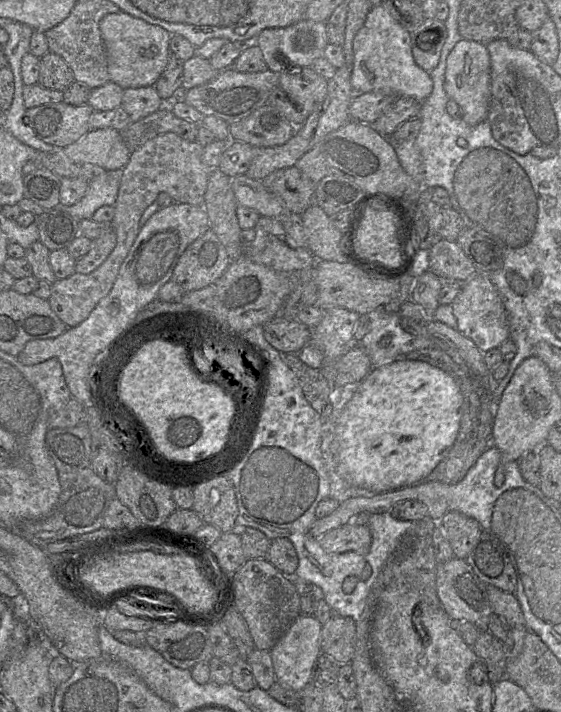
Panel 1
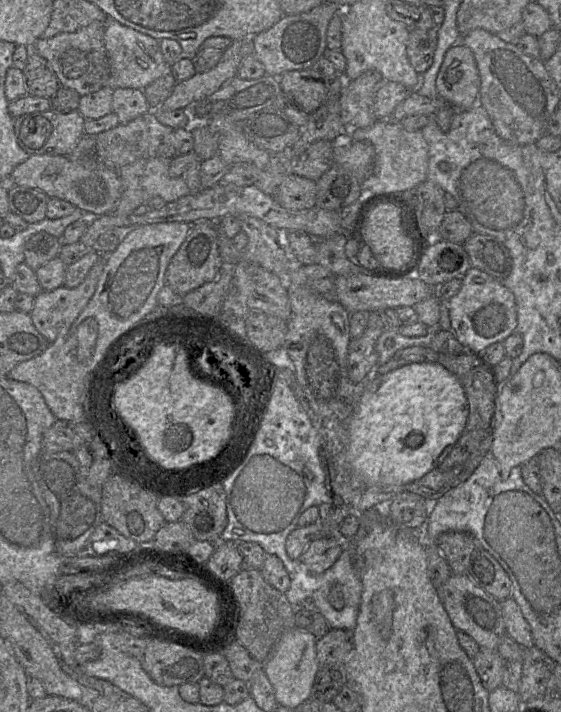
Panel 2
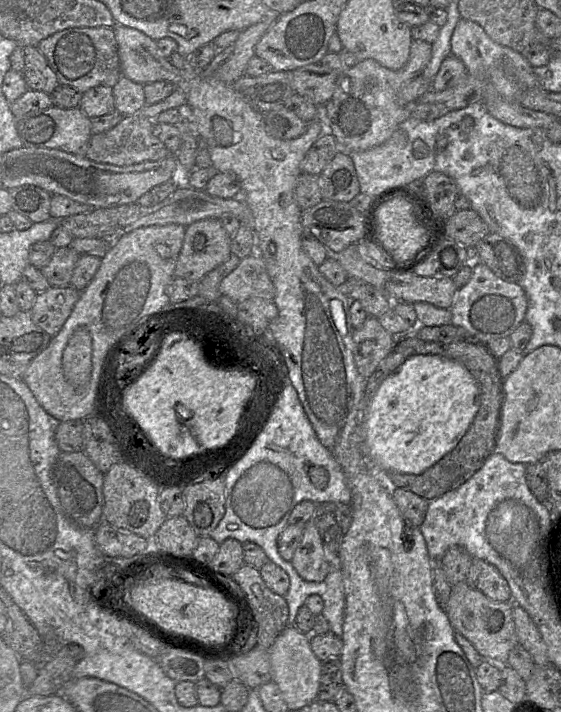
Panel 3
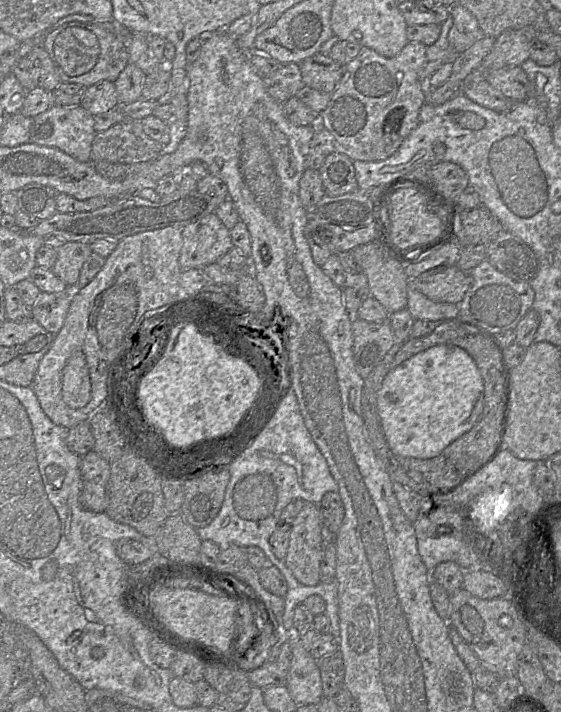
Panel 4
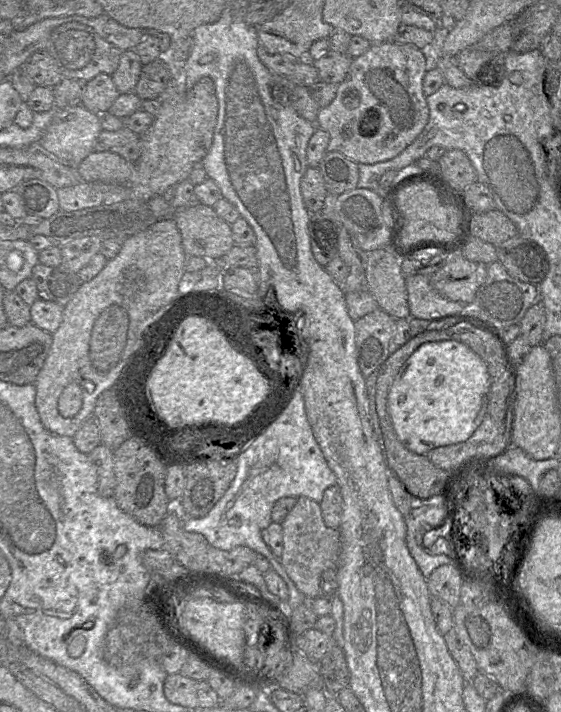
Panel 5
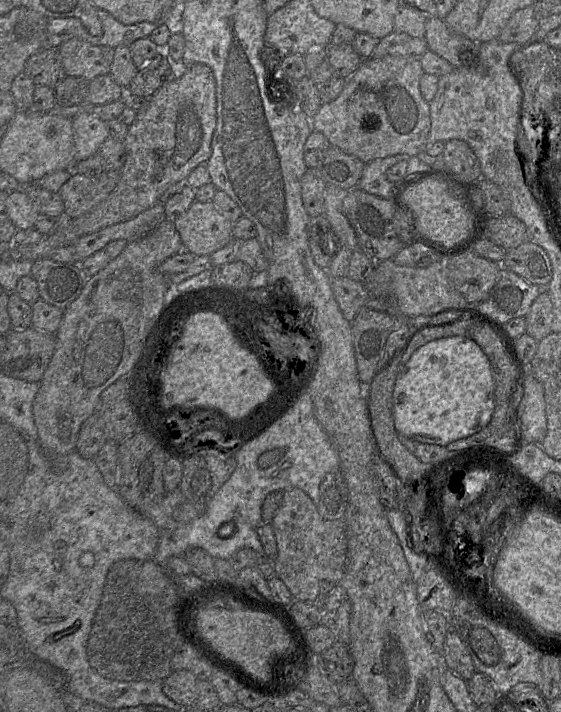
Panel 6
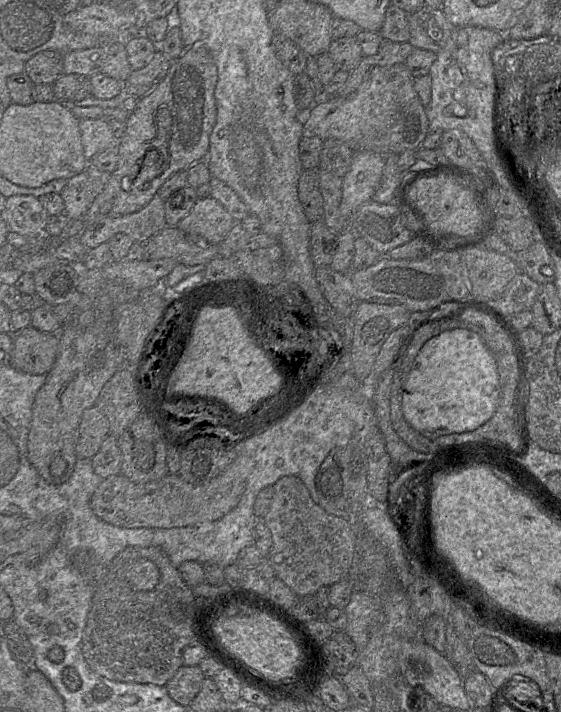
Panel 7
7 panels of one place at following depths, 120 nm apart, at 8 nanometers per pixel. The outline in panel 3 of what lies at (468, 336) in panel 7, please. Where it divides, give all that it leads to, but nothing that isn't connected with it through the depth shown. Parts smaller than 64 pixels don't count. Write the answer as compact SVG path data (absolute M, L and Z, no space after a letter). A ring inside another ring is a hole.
M411 355L367 400L363 458L369 456L387 472L422 474L457 446L478 410L478 384L461 363L440 355Z

